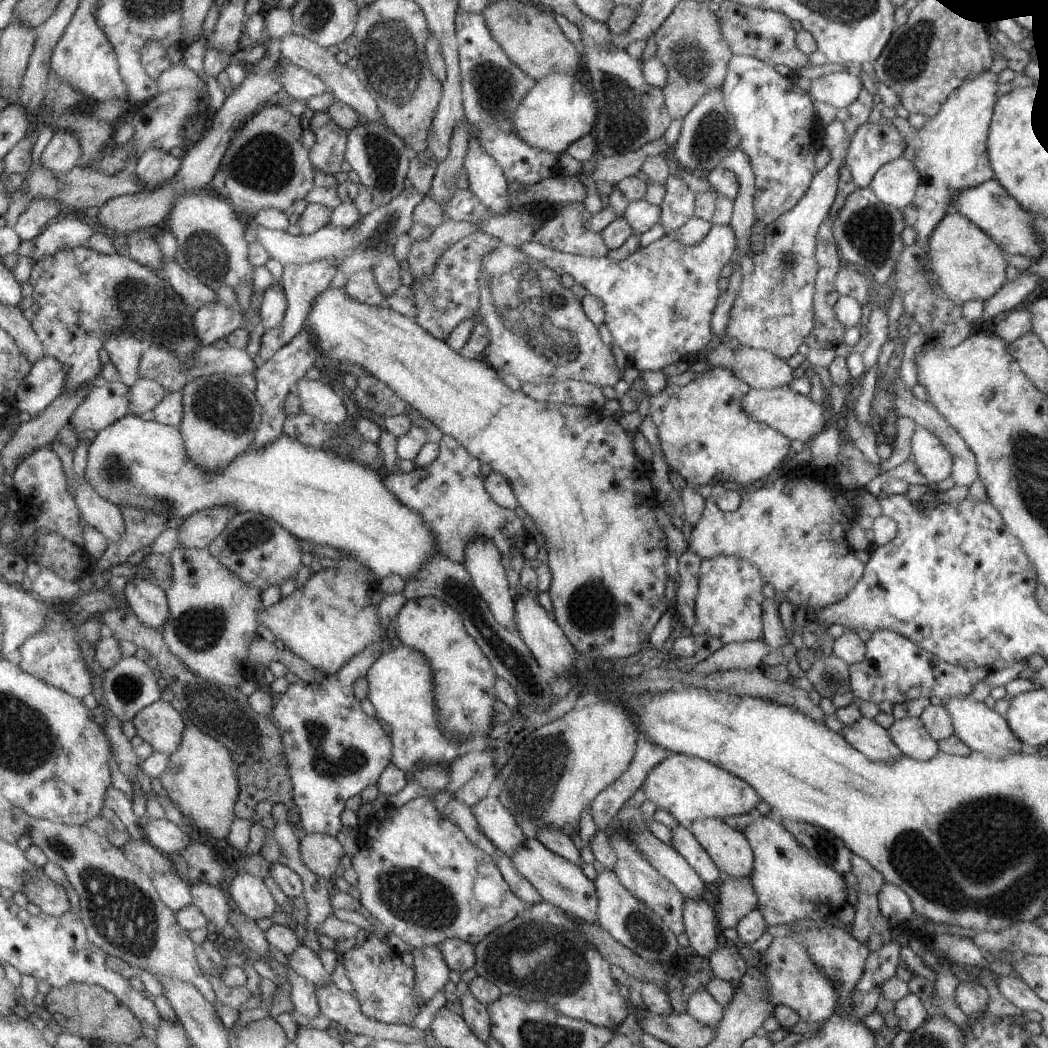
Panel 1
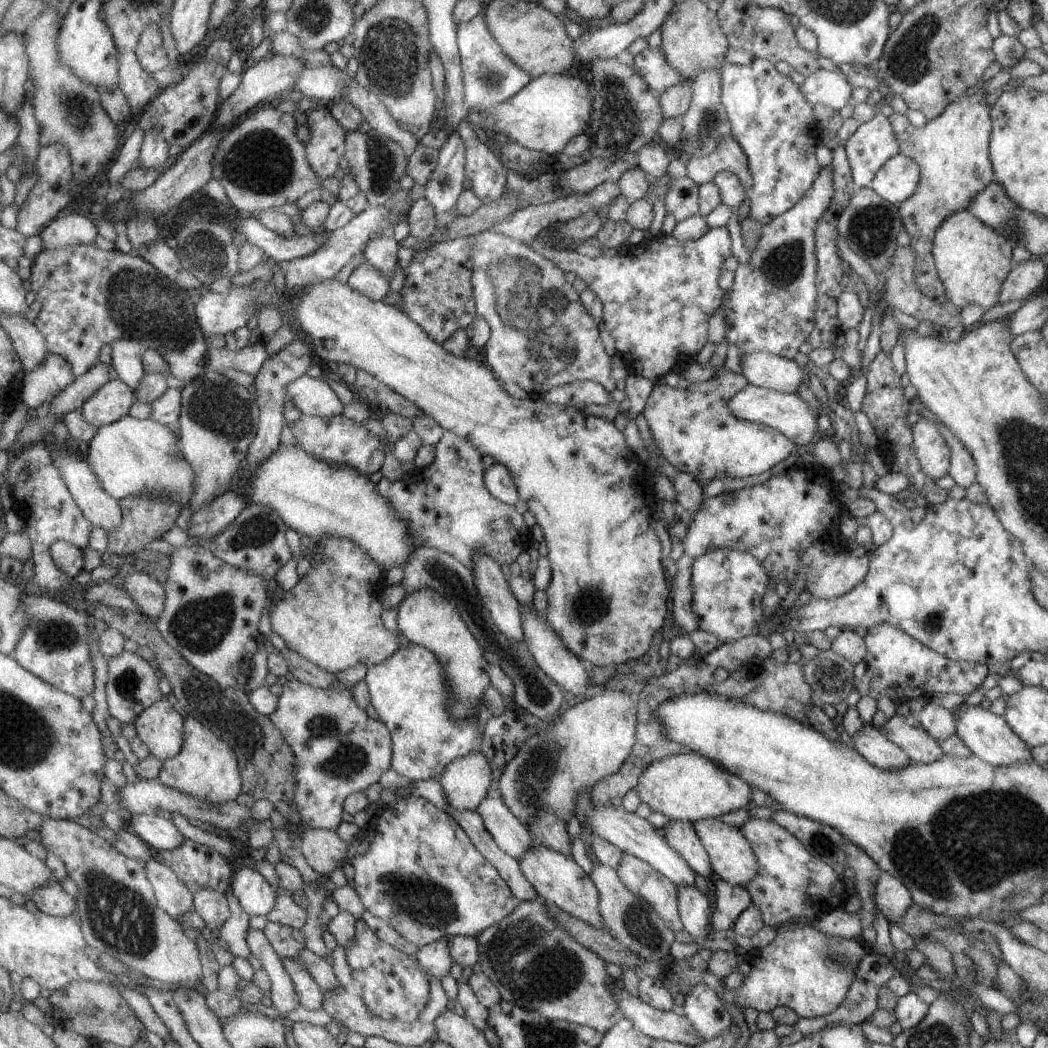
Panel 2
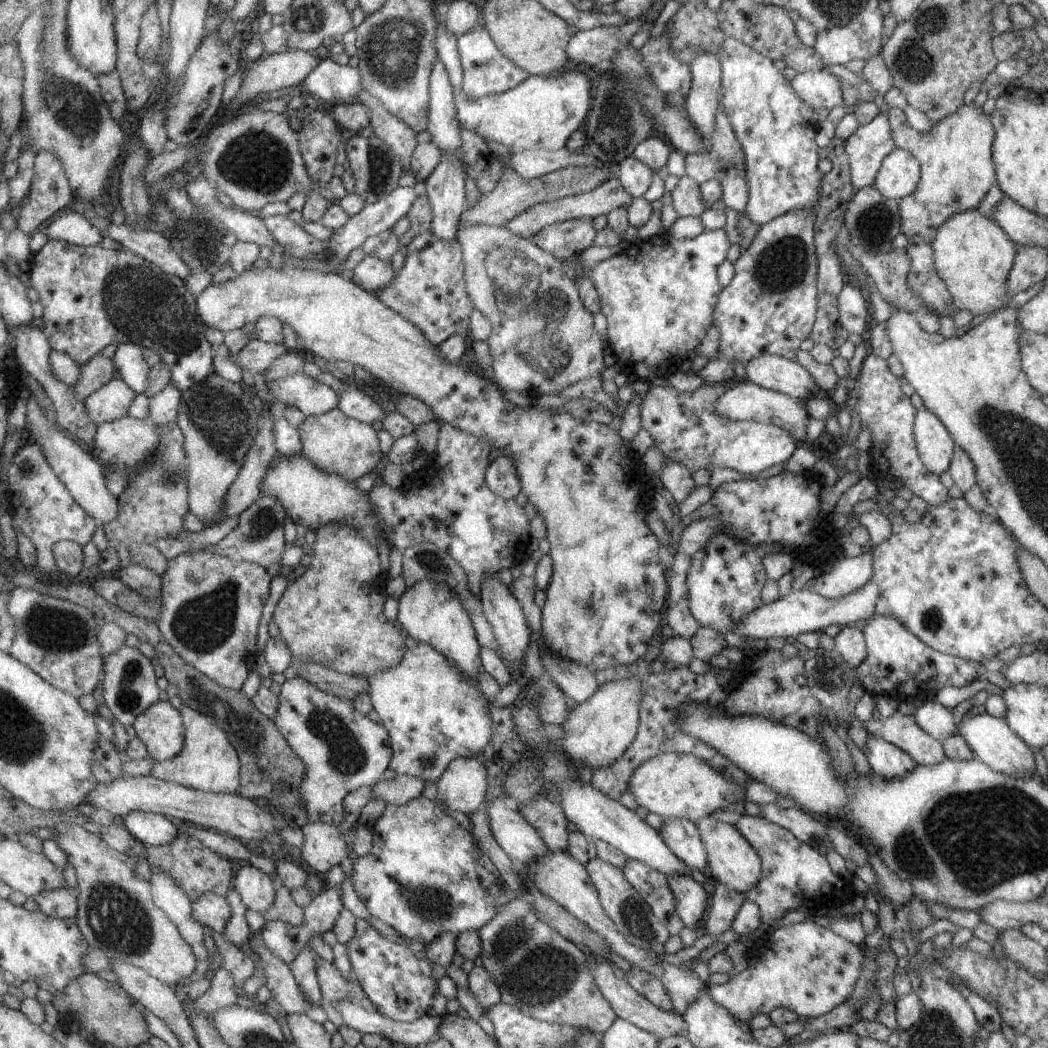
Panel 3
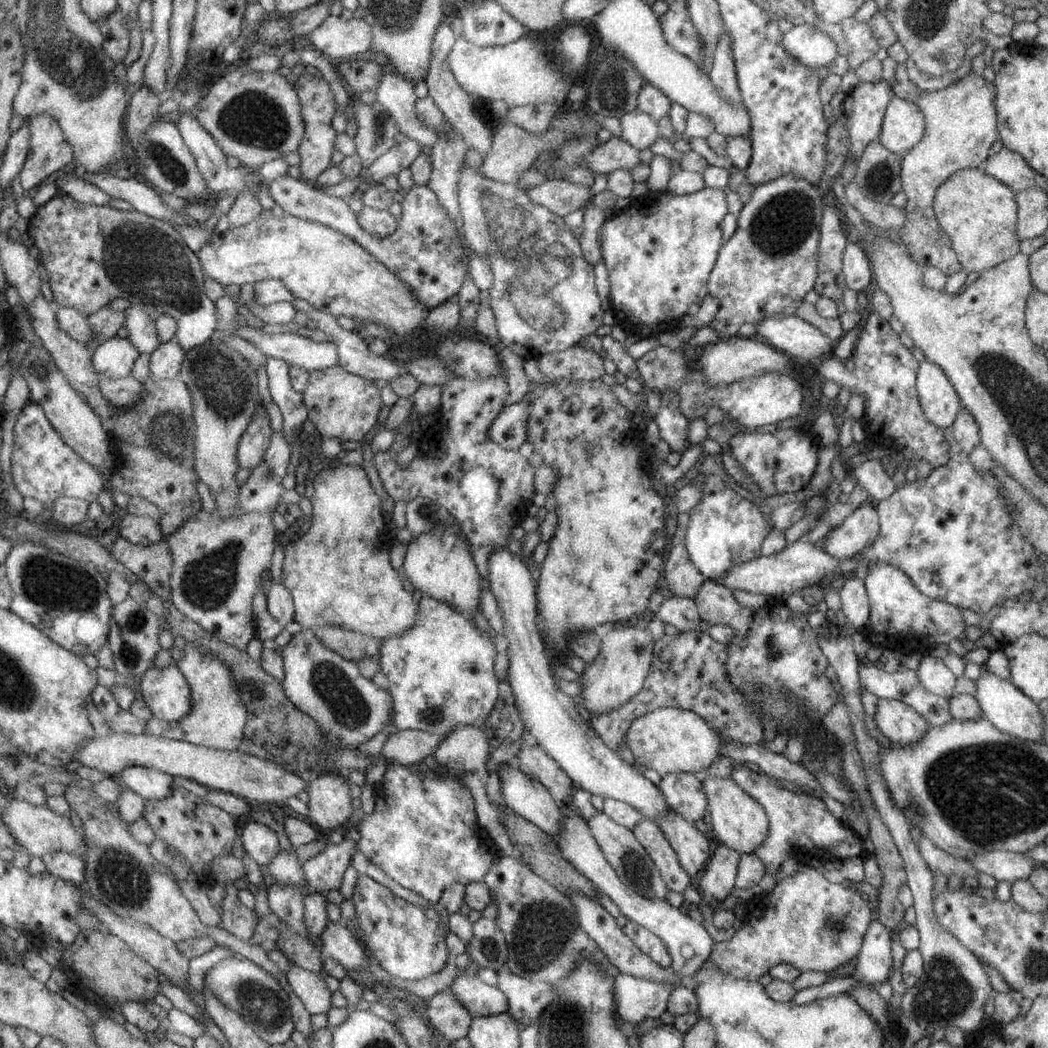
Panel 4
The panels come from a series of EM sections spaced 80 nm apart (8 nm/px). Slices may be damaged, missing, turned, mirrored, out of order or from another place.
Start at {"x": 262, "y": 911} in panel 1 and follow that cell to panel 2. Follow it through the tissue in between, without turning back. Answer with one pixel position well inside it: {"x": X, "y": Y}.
{"x": 259, "y": 898}

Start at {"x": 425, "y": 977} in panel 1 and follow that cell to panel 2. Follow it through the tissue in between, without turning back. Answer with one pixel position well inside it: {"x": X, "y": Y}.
{"x": 435, "y": 958}

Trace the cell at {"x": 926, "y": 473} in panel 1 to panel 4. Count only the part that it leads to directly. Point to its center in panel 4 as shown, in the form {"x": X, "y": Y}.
{"x": 939, "y": 402}

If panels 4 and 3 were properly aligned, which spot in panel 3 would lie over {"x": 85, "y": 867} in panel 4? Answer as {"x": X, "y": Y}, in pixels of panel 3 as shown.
{"x": 80, "y": 908}

